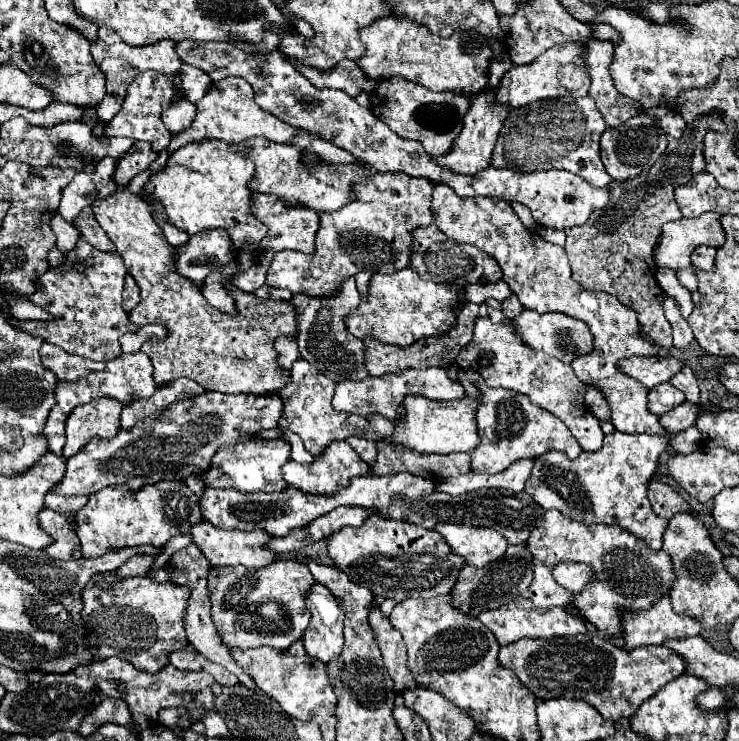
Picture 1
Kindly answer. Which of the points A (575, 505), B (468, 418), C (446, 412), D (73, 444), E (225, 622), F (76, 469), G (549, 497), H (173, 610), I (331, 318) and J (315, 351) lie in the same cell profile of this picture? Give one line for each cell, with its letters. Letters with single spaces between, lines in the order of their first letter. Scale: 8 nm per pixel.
A G
B C
D
E
F
H
I J

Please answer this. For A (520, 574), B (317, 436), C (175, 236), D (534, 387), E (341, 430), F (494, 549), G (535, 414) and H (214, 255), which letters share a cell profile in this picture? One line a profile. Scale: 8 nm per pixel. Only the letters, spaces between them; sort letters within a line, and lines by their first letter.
A
B E
C
D
F
G
H

